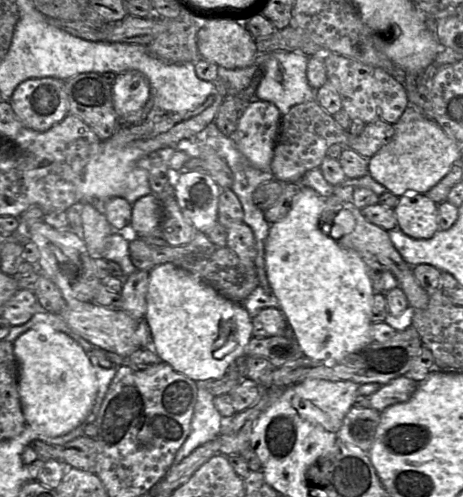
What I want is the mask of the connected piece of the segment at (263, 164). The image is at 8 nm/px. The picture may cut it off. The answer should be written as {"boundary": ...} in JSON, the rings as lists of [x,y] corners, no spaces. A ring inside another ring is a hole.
{"boundary":[[[254,98],[239,115],[231,138],[237,149],[260,170],[269,170],[282,115],[271,102]]]}

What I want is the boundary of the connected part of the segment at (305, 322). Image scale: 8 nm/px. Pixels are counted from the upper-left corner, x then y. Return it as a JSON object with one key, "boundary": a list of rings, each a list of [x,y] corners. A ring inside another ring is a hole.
{"boundary":[[[301,186],[287,215],[270,225],[264,246],[265,269],[271,292],[286,315],[303,355],[316,361],[340,362],[372,342],[371,309],[375,291],[359,253],[337,241],[341,237],[341,233],[336,233],[339,226],[331,229],[332,224],[322,224],[324,199],[315,190]]]}

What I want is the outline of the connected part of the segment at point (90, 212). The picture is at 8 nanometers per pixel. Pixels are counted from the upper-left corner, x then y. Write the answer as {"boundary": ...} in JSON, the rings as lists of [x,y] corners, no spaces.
{"boundary":[[[82,202],[81,223],[83,240],[91,258],[101,258],[107,246],[107,239],[115,231],[107,221],[102,210],[91,203]]]}

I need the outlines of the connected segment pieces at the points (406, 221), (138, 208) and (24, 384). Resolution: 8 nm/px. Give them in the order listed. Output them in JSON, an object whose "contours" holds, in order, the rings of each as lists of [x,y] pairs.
{"contours":[[[[425,194],[399,197],[394,213],[397,228],[414,239],[430,239],[439,230],[438,205]]],[[[148,194],[136,200],[131,206],[129,230],[122,233],[128,241],[149,235],[154,229],[160,227],[162,207],[158,196]]],[[[38,323],[13,342],[22,413],[35,431],[62,436],[76,428],[94,404],[98,381],[84,349],[66,334]]]]}

